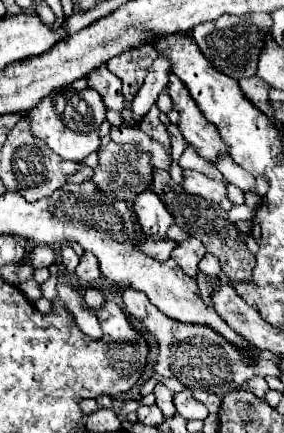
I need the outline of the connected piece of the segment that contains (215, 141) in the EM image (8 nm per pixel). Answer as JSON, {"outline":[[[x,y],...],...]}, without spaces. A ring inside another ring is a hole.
{"outline":[[[172,72],[168,74],[168,94],[174,102],[174,110],[180,112],[178,128],[184,140],[210,162],[214,162],[218,154],[228,154],[228,148],[222,142],[218,130],[210,122],[206,122],[196,102],[190,98],[190,92],[186,90],[186,86],[182,86],[180,78],[174,76]]]}

